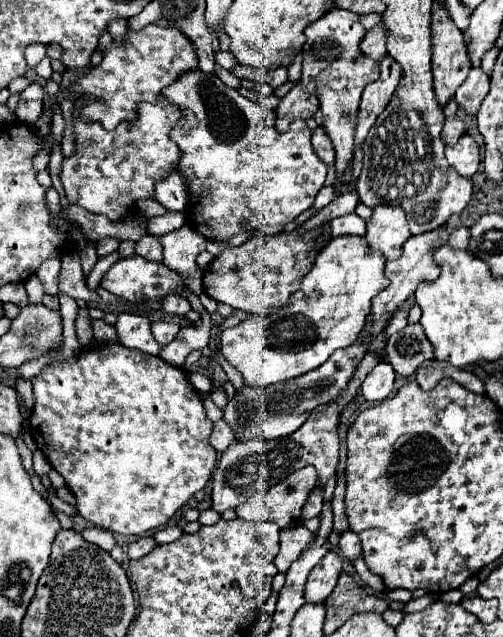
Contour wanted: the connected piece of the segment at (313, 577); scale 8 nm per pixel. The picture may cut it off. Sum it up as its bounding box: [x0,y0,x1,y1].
[305,550,343,602]

